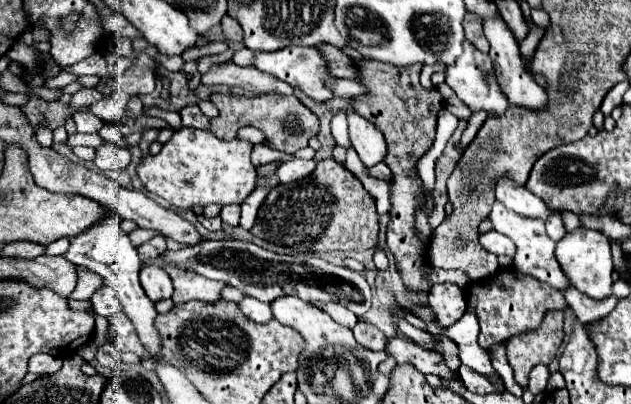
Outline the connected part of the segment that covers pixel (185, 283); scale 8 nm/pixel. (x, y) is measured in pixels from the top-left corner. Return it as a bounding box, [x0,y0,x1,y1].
[166,263,228,305]

